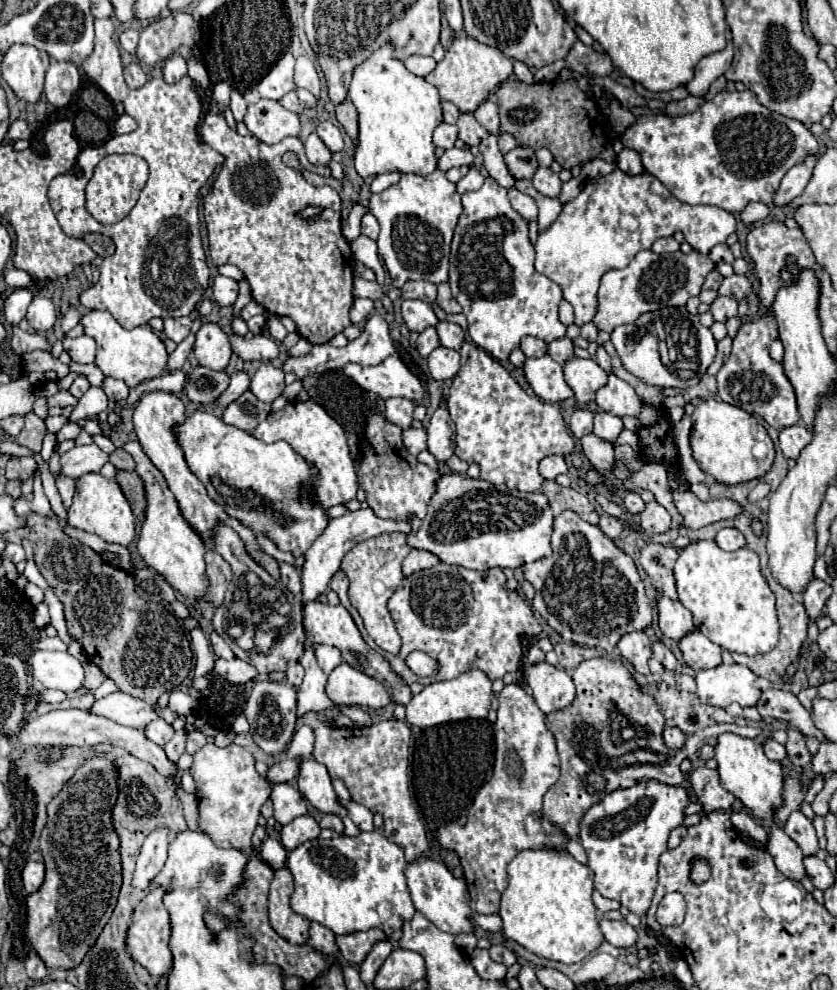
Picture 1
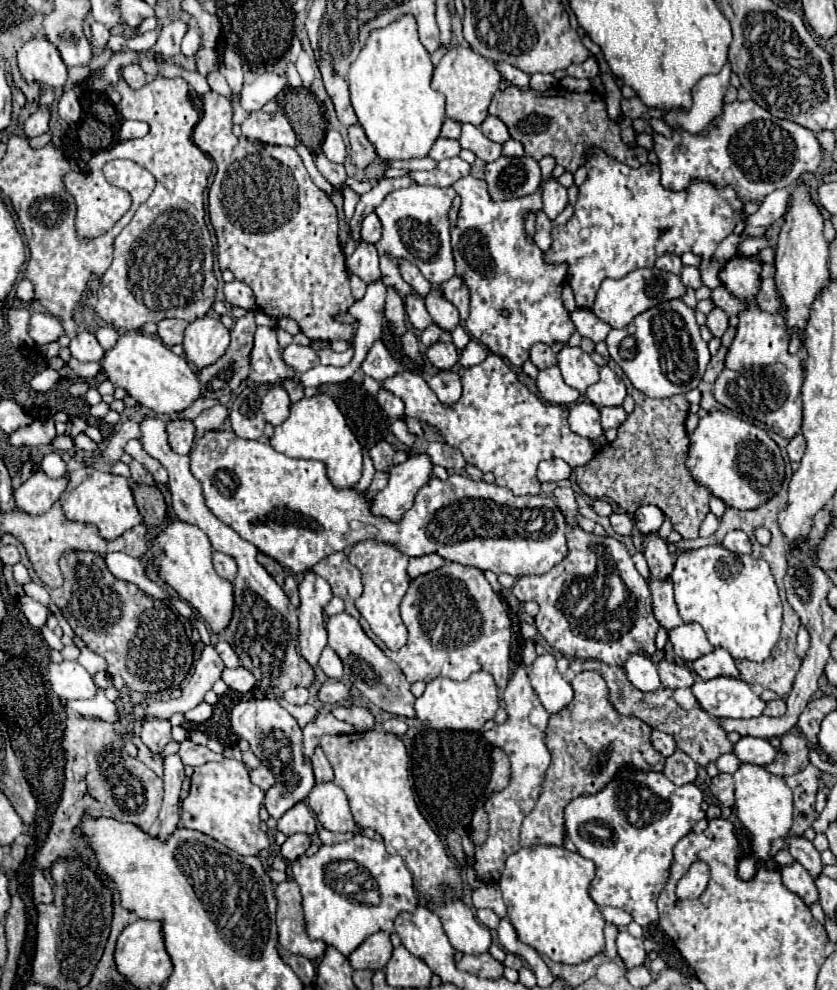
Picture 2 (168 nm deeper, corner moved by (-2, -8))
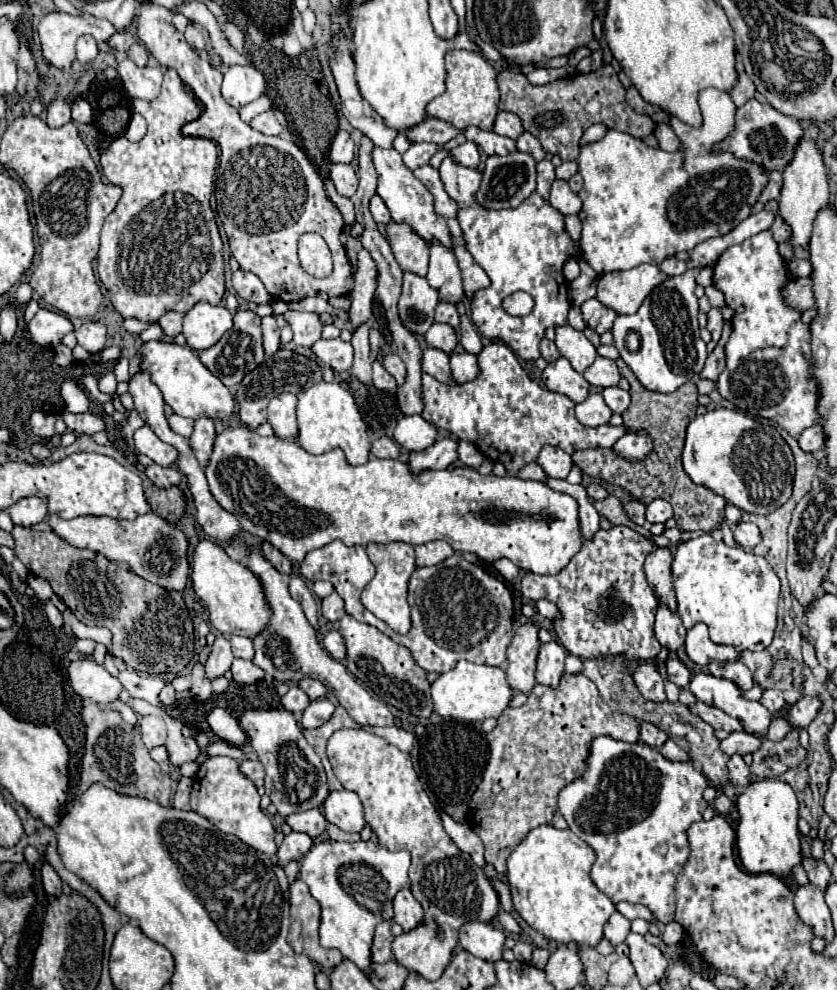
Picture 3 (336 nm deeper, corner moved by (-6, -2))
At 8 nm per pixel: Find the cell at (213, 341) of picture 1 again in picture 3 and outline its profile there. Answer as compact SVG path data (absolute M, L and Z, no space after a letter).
M200 301L184 315L182 333L192 349L204 351L212 347L230 327L232 327L232 313L226 307Z

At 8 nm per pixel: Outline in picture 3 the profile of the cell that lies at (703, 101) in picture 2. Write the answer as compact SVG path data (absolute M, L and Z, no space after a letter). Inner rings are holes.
M710 87L700 91L700 109L704 117L700 129L684 125L676 117L670 119L670 125L680 139L680 151L668 153L670 167L666 167L664 159L660 161L660 155L656 155L656 151L636 149L636 139L622 131L608 131L604 139L582 147L578 157L578 173L584 177L584 187L580 189L578 195L584 203L586 219L582 223L580 249L598 275L602 275L604 271L626 271L642 263L660 265L660 261L664 261L670 255L676 255L680 251L690 251L706 239L726 235L750 215L754 203L760 199L762 189L770 181L768 173L762 173L762 169L758 169L754 161L742 161L736 159L732 153L714 151L714 145L718 141L724 141L734 131L734 115L736 115L734 101L730 99L728 93ZM690 187L698 191L694 193L694 197L684 199L684 193Z

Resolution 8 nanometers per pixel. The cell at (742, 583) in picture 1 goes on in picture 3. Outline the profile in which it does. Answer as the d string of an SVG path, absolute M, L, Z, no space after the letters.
M710 533L682 541L672 561L672 583L678 599L678 615L686 629L706 623L710 639L732 645L738 651L764 651L774 637L780 579L770 563L742 547L728 547Z

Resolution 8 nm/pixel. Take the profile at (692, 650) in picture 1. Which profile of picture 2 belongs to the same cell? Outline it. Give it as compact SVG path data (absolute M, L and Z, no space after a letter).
M714 649L710 655L704 655L692 663L692 669L702 679L714 679L714 677L738 677L738 669L734 665L732 655L726 649Z

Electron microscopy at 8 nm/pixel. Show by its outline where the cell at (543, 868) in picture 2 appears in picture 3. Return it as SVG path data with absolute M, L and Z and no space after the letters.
M540 825L532 829L510 853L508 857L508 881L512 891L512 901L520 917L540 931L546 939L556 941L560 945L576 941L578 945L592 945L596 947L602 939L602 931L610 915L616 911L616 905L592 883L590 869L594 865L596 853L586 841L578 839L570 829L556 829L552 825Z

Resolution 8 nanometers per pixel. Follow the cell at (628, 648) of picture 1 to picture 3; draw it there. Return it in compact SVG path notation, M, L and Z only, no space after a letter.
M640 661L634 669L634 681L636 681L638 691L642 693L642 697L646 701L654 701L654 703L664 703L666 701L664 679L660 677L654 663Z

